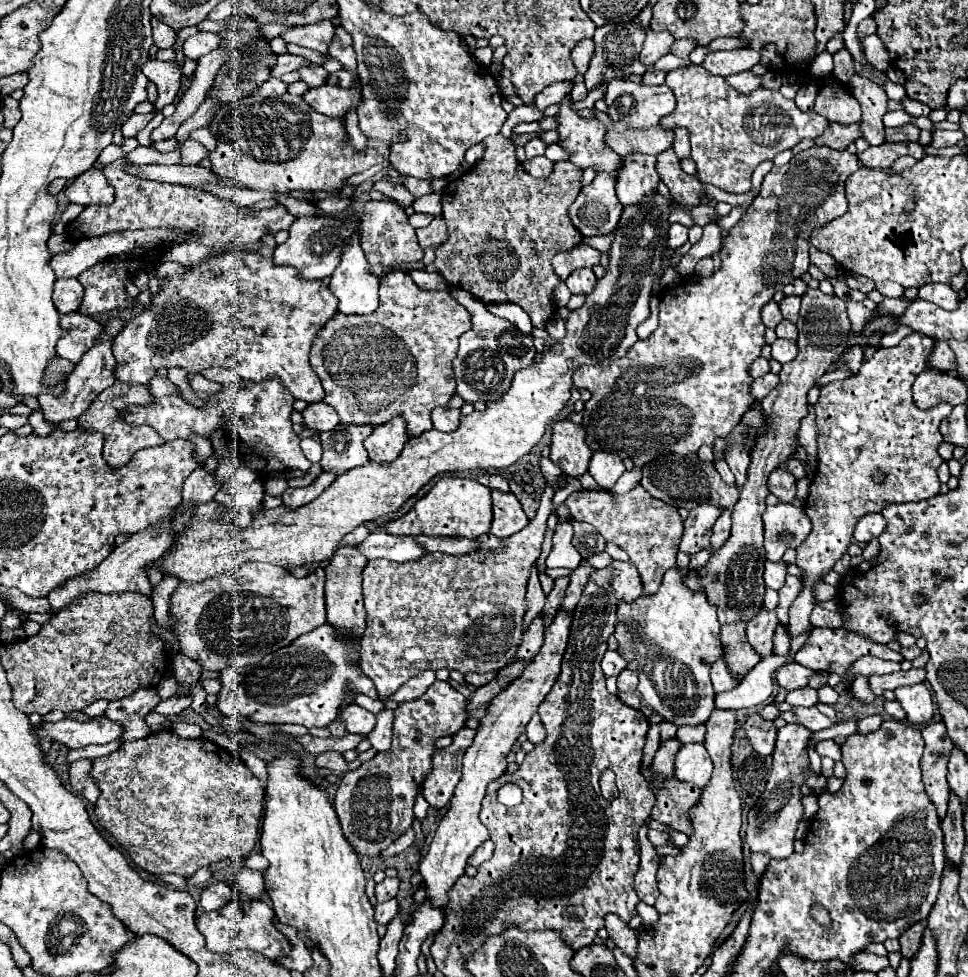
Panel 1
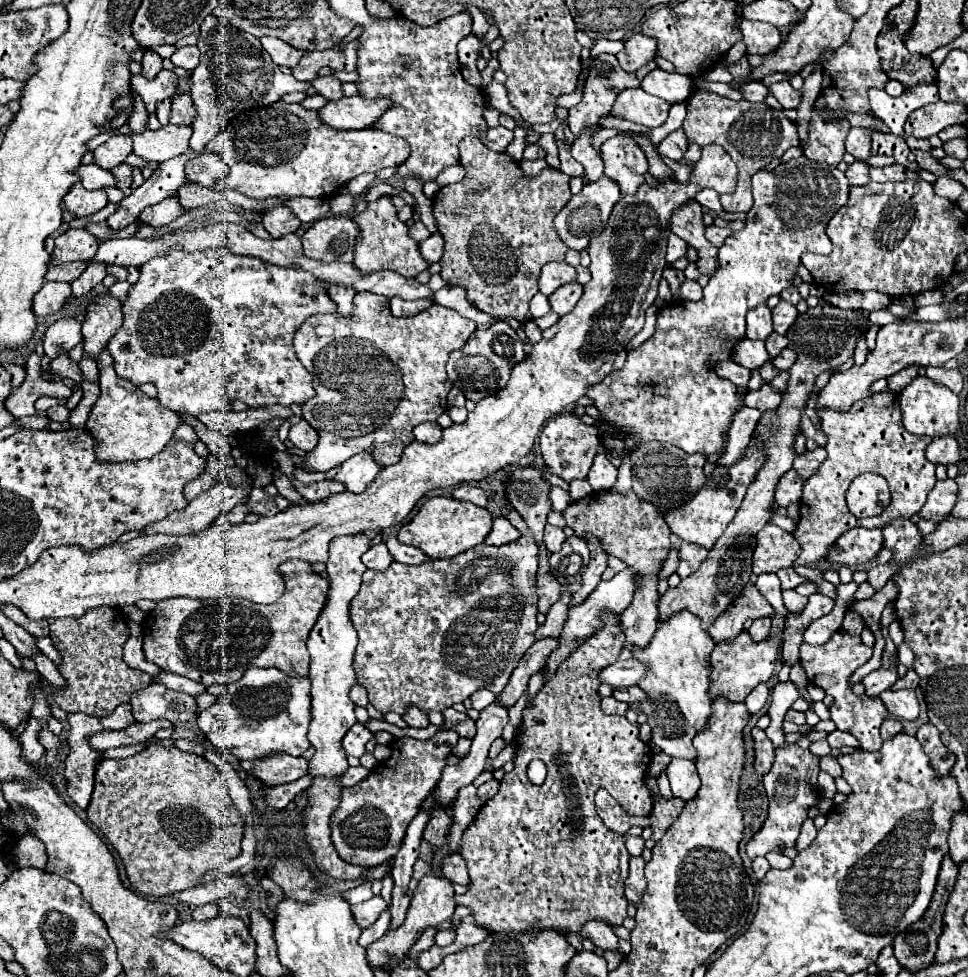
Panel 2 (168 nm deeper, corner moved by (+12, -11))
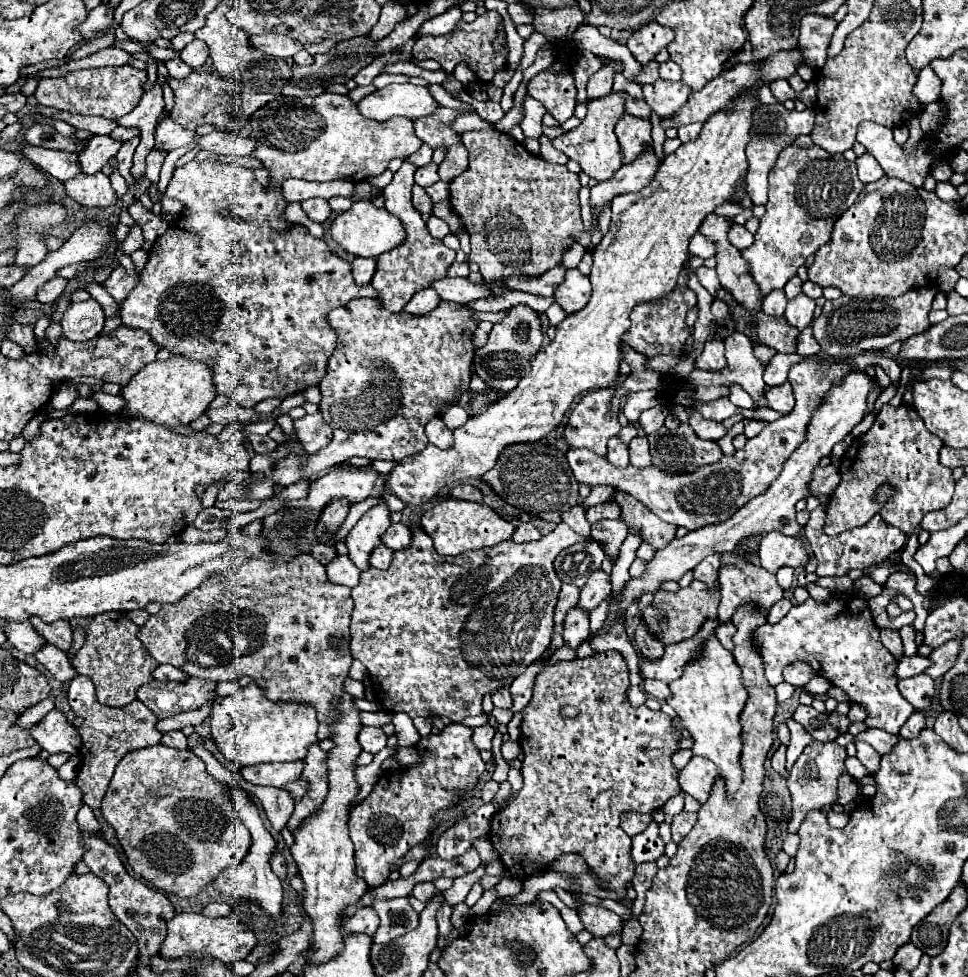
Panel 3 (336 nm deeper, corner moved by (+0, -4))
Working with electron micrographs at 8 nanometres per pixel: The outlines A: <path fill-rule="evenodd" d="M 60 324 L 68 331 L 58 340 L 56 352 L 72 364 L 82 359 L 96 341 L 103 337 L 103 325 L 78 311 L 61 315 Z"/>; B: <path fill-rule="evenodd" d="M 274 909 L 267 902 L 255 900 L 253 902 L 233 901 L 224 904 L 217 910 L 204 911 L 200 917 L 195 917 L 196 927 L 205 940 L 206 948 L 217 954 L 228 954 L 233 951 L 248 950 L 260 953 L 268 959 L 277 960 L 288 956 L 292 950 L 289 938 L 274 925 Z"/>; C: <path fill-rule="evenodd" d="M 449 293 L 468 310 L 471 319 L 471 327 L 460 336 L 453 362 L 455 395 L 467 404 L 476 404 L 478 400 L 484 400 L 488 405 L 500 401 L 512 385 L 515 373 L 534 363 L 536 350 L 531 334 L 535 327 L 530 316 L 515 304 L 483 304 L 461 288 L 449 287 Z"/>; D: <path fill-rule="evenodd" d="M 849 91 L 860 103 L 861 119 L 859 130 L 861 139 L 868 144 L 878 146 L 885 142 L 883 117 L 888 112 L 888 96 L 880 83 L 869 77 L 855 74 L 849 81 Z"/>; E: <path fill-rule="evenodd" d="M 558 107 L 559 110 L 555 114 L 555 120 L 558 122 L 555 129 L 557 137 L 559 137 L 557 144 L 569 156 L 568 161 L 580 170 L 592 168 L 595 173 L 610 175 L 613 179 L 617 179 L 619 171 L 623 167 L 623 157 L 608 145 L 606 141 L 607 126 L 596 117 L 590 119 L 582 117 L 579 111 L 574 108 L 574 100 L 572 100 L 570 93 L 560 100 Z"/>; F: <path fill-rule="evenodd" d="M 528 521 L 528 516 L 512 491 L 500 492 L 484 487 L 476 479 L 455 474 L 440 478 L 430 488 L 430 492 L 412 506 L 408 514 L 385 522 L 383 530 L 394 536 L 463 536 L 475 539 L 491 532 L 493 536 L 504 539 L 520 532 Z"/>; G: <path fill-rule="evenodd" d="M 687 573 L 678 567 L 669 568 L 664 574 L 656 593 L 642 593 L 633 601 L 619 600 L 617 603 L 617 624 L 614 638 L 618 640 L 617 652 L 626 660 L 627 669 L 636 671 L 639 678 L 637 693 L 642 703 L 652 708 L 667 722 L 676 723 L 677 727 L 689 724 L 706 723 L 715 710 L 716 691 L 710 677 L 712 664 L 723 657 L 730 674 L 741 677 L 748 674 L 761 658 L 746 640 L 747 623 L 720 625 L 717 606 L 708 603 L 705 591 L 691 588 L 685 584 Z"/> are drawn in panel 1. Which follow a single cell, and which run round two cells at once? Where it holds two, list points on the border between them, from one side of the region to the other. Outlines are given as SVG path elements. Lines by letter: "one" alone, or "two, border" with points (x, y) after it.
A: one
B: one
C: two, border (485, 307), (496, 315), (507, 319), (525, 335), (530, 335)
D: one
E: one
F: two, border (491, 489), (492, 519), (489, 531)
G: two, border (721, 625), (718, 637), (723, 656)

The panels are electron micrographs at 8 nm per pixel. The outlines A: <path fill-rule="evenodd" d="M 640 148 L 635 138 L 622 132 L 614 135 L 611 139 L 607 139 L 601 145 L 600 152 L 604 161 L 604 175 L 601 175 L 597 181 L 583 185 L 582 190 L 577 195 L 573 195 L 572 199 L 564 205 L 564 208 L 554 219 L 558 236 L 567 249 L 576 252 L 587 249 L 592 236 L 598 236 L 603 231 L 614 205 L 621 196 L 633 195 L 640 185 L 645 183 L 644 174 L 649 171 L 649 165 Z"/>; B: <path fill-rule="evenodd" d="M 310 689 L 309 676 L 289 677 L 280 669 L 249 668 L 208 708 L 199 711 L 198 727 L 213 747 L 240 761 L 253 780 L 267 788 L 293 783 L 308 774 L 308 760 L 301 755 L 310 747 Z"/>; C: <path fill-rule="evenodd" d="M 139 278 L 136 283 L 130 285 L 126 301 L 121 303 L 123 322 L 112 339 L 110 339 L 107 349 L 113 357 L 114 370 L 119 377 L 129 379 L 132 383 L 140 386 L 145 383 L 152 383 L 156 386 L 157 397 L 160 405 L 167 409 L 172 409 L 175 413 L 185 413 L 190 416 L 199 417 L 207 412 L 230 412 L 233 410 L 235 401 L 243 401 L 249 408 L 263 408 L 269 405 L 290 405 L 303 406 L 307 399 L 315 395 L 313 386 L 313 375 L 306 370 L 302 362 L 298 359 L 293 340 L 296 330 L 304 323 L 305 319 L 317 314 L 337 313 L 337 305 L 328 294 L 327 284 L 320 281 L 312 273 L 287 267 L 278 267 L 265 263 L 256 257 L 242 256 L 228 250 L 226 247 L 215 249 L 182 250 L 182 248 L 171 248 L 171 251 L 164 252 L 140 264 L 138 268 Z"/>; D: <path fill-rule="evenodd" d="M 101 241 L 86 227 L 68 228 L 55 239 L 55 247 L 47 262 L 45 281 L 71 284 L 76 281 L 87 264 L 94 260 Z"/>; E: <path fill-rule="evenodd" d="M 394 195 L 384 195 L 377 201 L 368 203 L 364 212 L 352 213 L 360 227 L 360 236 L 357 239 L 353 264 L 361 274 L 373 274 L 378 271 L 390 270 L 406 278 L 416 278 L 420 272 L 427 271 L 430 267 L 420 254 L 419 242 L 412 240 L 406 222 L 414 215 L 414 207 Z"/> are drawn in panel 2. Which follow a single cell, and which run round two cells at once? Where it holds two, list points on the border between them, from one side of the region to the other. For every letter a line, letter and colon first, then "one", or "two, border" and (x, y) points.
A: two, border (604, 175), (609, 176), (617, 184), (621, 195)
B: two, border (300, 756), (280, 752), (263, 758), (254, 758), (250, 761), (240, 762)
C: one
D: two, border (86, 264), (83, 261), (73, 261), (48, 267)
E: two, border (391, 197), (391, 203), (396, 209), (396, 215), (405, 223)

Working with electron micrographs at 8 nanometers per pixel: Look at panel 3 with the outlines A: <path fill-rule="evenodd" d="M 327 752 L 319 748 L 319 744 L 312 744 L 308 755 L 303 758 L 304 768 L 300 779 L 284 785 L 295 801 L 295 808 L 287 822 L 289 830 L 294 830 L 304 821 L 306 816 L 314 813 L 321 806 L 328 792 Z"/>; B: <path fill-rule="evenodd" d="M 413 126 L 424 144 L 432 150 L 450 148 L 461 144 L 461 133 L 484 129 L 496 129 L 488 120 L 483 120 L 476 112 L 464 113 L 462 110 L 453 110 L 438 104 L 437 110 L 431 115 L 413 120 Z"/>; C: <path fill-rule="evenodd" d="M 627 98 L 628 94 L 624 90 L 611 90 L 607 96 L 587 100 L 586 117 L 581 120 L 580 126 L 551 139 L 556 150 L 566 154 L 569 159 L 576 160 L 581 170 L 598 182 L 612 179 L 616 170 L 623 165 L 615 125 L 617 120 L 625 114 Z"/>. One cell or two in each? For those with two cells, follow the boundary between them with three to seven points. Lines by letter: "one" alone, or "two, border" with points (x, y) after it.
A: two, border (300, 779), (305, 783), (306, 790), (295, 801)
B: two, border (465, 114), (462, 114), (451, 125), (460, 133)
C: one

